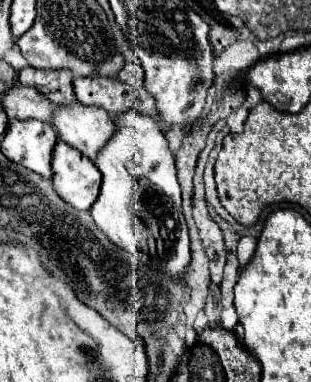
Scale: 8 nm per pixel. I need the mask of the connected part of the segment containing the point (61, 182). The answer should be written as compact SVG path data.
M58 139L52 149L52 171L54 171L52 185L58 191L58 195L64 201L72 203L72 207L76 207L80 211L88 211L92 207L92 203L96 201L98 191L100 191L100 183L102 183L102 175L96 169L94 161L90 161L86 155L82 155L74 147L70 147L68 143Z

